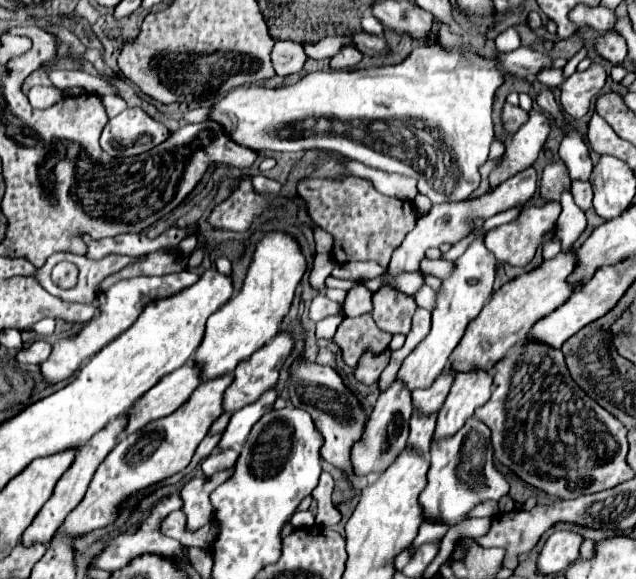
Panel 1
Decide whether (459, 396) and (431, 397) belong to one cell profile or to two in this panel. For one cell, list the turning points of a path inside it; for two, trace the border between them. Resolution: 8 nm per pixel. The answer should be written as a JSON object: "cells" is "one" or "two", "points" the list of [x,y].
{"cells":"two","points":[[437,413],[452,390],[453,382],[456,381],[458,373]]}

